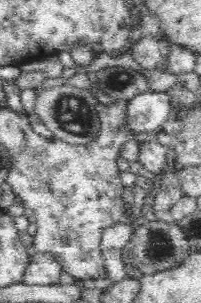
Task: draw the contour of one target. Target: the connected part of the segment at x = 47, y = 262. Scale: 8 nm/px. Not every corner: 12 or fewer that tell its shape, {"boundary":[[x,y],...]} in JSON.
{"boundary":[[36,252],[21,283],[56,284],[61,264],[52,253]]}

